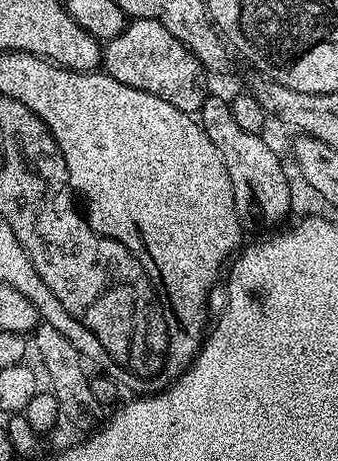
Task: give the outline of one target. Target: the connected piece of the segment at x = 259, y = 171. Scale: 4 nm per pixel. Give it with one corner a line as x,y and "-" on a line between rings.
207,95
196,116
208,138
212,138
216,150
220,150
220,158
224,158
228,178
232,178
232,198
236,202
239,220
249,227
251,224
254,228
266,228
262,230
281,225
281,220
292,212
289,198
291,177
282,166
283,157
273,152
259,133
243,130
236,123
227,97

